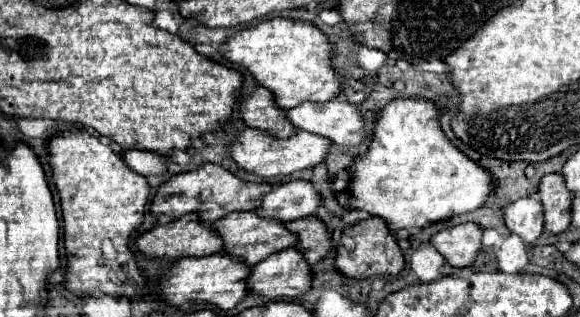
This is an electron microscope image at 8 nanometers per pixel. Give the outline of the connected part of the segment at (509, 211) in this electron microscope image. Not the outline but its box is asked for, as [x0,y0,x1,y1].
[505,197,543,243]

